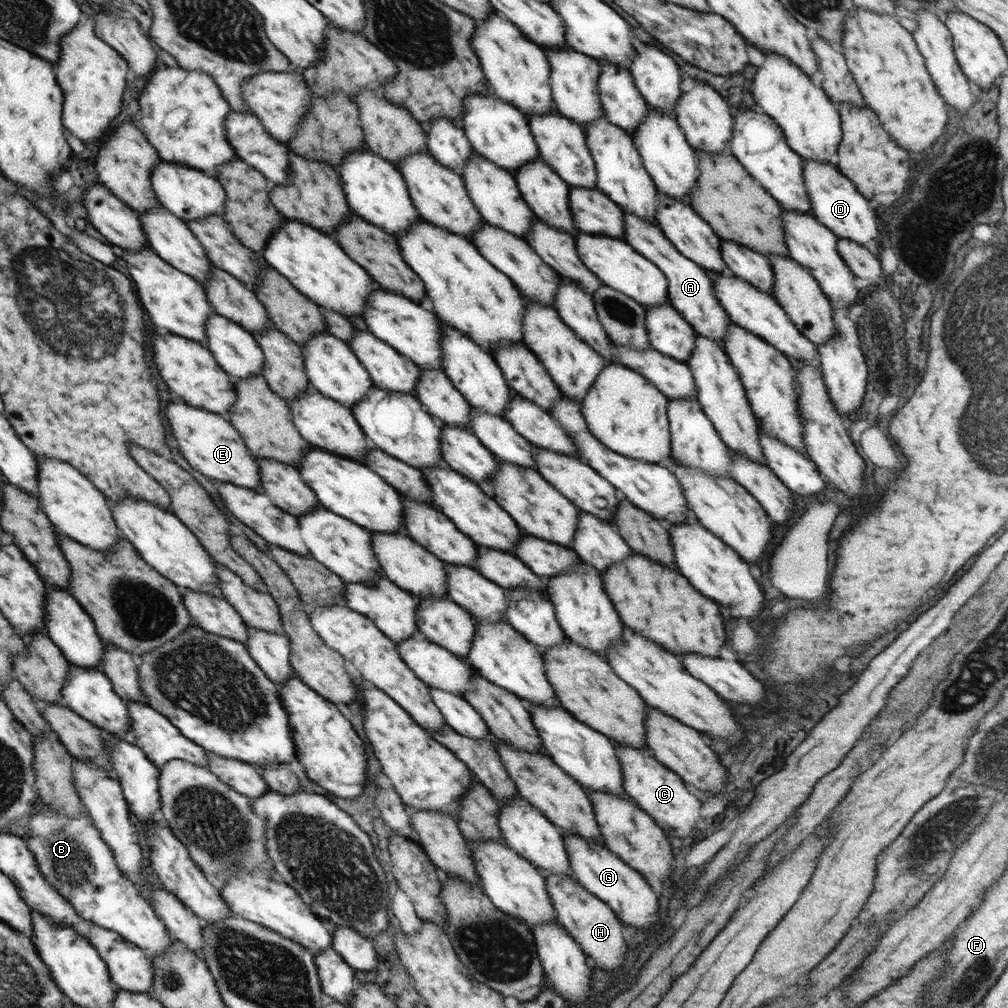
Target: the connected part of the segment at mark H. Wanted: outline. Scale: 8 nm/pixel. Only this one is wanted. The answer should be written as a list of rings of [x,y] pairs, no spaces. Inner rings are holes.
[[[554,873],[542,875],[546,892],[554,905],[556,921],[573,936],[588,956],[588,960],[594,958],[606,970],[620,968],[627,954],[627,946],[622,935],[623,924],[610,906],[606,906],[594,893],[588,892],[576,878]]]

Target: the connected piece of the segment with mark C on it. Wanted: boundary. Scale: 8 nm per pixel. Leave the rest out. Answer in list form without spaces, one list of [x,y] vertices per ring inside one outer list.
[[[616,744],[617,757],[621,764],[624,790],[644,812],[647,812],[658,825],[668,825],[674,829],[691,831],[700,822],[702,803],[688,791],[683,780],[668,767],[662,766],[649,748],[637,749]]]

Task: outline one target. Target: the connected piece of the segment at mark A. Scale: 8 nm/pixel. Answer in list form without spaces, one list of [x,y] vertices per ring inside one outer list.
[[[623,214],[625,222],[624,240],[640,254],[650,259],[666,275],[668,279],[669,302],[682,318],[689,322],[698,335],[710,337],[723,349],[723,340],[731,322],[729,314],[722,308],[719,300],[714,296],[713,282],[710,275],[693,260],[686,258],[670,242],[658,225],[648,222],[639,216]]]

